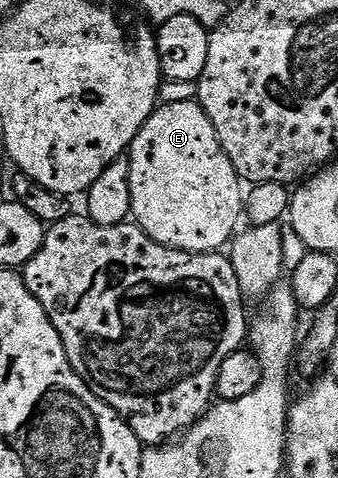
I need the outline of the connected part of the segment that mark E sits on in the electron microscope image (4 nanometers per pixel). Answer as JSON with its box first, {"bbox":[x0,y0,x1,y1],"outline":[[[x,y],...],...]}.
{"bbox":[128,101,244,253],"outline":[[[180,101],[179,103],[162,103],[149,117],[146,124],[140,129],[140,133],[134,138],[130,144],[128,152],[130,160],[130,180],[132,181],[132,219],[141,227],[142,232],[148,237],[152,237],[152,241],[156,241],[165,247],[174,247],[178,251],[191,251],[192,253],[218,253],[223,250],[234,239],[236,232],[239,230],[238,218],[244,215],[244,191],[242,195],[243,180],[238,178],[236,169],[232,165],[232,161],[228,157],[228,153],[224,153],[224,149],[220,145],[220,141],[216,137],[216,129],[212,125],[212,121],[208,121],[208,113],[204,113],[204,109],[196,101]]]}

